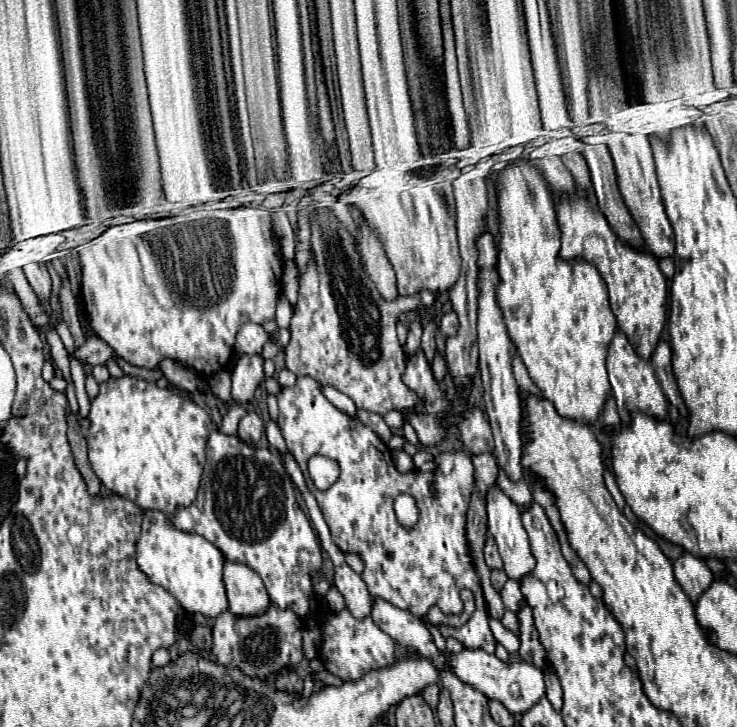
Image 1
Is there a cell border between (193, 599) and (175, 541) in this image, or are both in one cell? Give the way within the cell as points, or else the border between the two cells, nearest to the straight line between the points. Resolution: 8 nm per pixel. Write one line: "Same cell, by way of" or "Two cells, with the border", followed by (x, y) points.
Same cell, by way of (183, 569)

